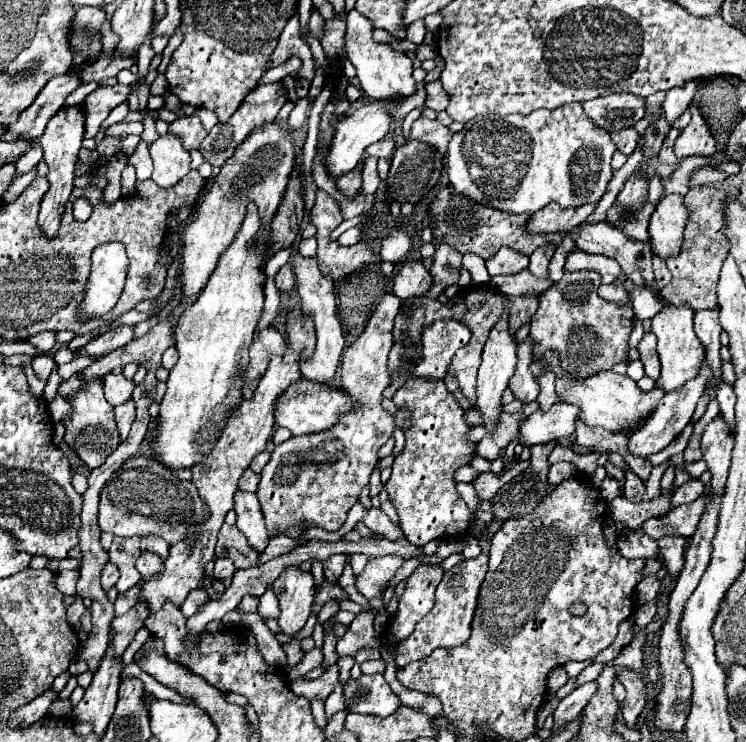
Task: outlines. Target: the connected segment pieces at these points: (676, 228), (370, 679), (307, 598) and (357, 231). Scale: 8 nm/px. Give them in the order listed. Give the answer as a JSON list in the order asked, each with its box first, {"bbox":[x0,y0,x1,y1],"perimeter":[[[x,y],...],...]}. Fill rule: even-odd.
[{"bbox":[650,195,688,259],"perimeter":[[[666,195],[656,205],[650,217],[650,245],[654,255],[668,259],[680,253],[682,233],[688,219],[682,195]]]},{"bbox":[344,673,400,717],"perimeter":[[[382,673],[362,675],[356,681],[350,679],[350,683],[344,687],[344,699],[346,711],[378,717],[388,717],[400,707],[398,695],[390,689]]]},{"bbox":[272,567,316,637],"perimeter":[[[286,567],[272,583],[272,589],[280,601],[278,625],[284,635],[294,637],[310,617],[310,605],[316,591],[312,573],[304,573],[298,567]]]},{"bbox":[338,227,362,245],"perimeter":[[[352,227],[352,229],[348,229],[348,231],[342,233],[342,237],[338,239],[338,243],[340,245],[354,245],[354,243],[360,241],[360,237],[362,237],[362,229],[360,227]]]}]

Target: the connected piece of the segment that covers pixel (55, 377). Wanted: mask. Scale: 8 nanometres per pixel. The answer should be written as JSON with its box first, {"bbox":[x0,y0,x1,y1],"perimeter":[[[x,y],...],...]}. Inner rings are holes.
{"bbox":[43,366,63,404],"perimeter":[[[57,366],[54,367],[54,369],[52,370],[52,373],[47,381],[47,384],[45,386],[44,392],[43,392],[43,399],[49,404],[50,402],[52,402],[57,389],[60,385],[60,383],[62,383],[63,379],[60,377],[60,375],[58,374],[57,371]]]}

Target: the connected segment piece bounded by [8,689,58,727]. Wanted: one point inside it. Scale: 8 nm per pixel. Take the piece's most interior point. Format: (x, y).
(35, 710)

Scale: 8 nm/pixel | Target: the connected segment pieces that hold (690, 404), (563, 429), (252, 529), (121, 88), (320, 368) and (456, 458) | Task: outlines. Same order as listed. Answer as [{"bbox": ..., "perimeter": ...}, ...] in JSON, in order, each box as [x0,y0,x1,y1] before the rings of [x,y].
[{"bbox":[626,363,712,457],"perimeter":[[[704,363],[696,379],[688,381],[688,383],[686,383],[684,387],[680,387],[678,391],[666,393],[666,395],[662,397],[662,401],[658,403],[654,415],[646,421],[646,425],[644,425],[642,429],[634,431],[634,433],[628,437],[628,447],[626,447],[626,451],[628,451],[630,455],[636,455],[636,457],[646,457],[646,455],[658,453],[658,451],[662,451],[666,445],[670,445],[670,443],[682,433],[682,429],[688,425],[688,421],[690,421],[690,417],[692,417],[692,413],[694,413],[694,409],[696,409],[698,399],[702,397],[702,391],[704,391],[704,387],[706,387],[710,375],[712,375],[712,373],[710,373],[708,365]]]},{"bbox":[520,403,578,447],"perimeter":[[[556,403],[548,413],[540,409],[524,419],[520,431],[520,443],[530,447],[536,443],[558,441],[574,433],[574,421],[578,419],[578,407],[570,403]]]},{"bbox":[234,491,270,553],"perimeter":[[[238,491],[234,495],[234,511],[238,515],[236,527],[246,535],[248,545],[252,549],[256,549],[258,553],[262,553],[270,539],[268,539],[268,531],[264,527],[264,519],[262,519],[262,511],[260,511],[256,493]]]},{"bbox":[82,85,130,137],"perimeter":[[[114,85],[114,87],[98,87],[96,91],[92,91],[84,103],[82,103],[82,111],[84,111],[84,137],[96,137],[100,123],[108,117],[108,113],[120,105],[126,97],[128,97],[130,89],[128,85]]]},{"bbox":[292,249,344,383],"perimeter":[[[298,249],[292,251],[292,269],[296,273],[296,289],[302,301],[302,315],[310,317],[314,321],[314,331],[316,331],[316,349],[310,357],[302,359],[300,371],[306,379],[326,383],[334,377],[336,365],[342,357],[342,347],[344,347],[344,335],[336,317],[336,301],[334,301],[334,291],[332,291],[332,279],[320,271],[318,259],[316,257],[302,257]]]},{"bbox":[384,377,474,546],"perimeter":[[[414,377],[408,379],[392,397],[398,409],[412,413],[410,427],[404,431],[404,451],[394,459],[392,477],[384,485],[394,503],[400,527],[413,545],[424,546],[447,536],[459,537],[468,531],[470,509],[456,491],[454,471],[474,457],[474,443],[466,439],[468,423],[454,395],[446,389],[444,379]]]}]

